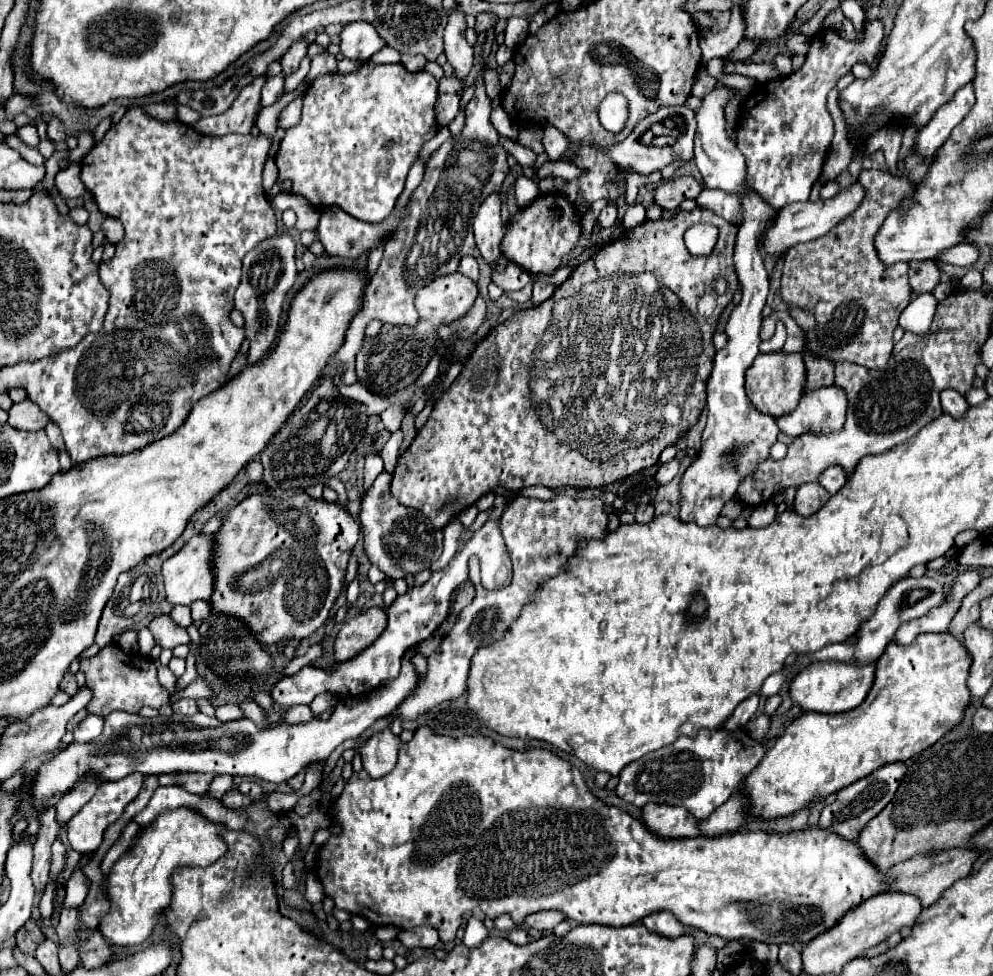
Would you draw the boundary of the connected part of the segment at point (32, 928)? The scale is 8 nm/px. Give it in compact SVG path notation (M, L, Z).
M27 921L19 931L17 931L17 947L23 953L33 955L37 945L45 939L45 931L43 925L37 925L35 921Z

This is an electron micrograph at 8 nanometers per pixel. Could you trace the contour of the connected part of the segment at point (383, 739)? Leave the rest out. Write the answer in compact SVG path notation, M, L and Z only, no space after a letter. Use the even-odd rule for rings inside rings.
M379 731L361 747L363 769L369 777L379 779L395 767L399 745L401 741L391 731Z

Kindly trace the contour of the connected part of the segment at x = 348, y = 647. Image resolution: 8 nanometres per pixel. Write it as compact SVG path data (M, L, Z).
M371 607L365 613L349 619L335 639L335 661L347 661L361 653L371 641L375 641L387 625L387 615L379 607Z

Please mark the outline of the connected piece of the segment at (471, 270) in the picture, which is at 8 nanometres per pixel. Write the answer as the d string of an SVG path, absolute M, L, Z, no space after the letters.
M471 255L463 257L463 259L461 259L461 265L459 265L459 273L463 273L463 275L467 275L469 279L477 281L477 279L479 279L479 267L477 267L475 257L471 257Z

